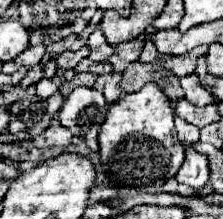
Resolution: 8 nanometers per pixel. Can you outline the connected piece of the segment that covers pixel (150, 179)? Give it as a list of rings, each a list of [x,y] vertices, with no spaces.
[[[145,85],[141,91],[129,93],[109,107],[105,123],[99,131],[99,153],[101,153],[103,171],[113,185],[117,187],[149,187],[149,185],[161,187],[167,179],[175,177],[175,173],[183,165],[185,149],[177,139],[173,117],[175,117],[173,103],[165,97],[165,93],[157,85]]]

